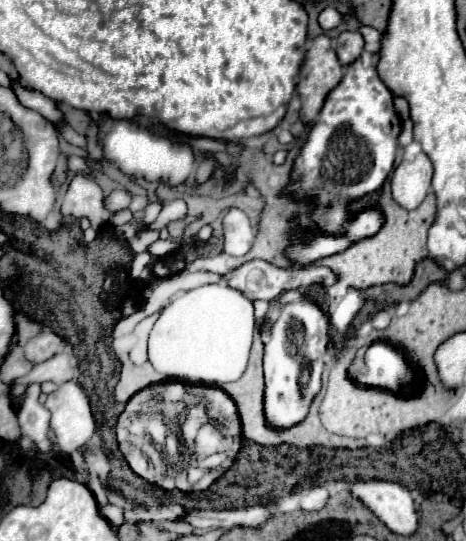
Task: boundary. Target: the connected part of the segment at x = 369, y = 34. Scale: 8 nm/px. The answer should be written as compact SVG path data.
M362 25L359 28L360 33L364 38L364 50L371 54L371 47L373 47L373 41L379 41L379 49L380 49L380 34L377 30L372 27L368 27Z

